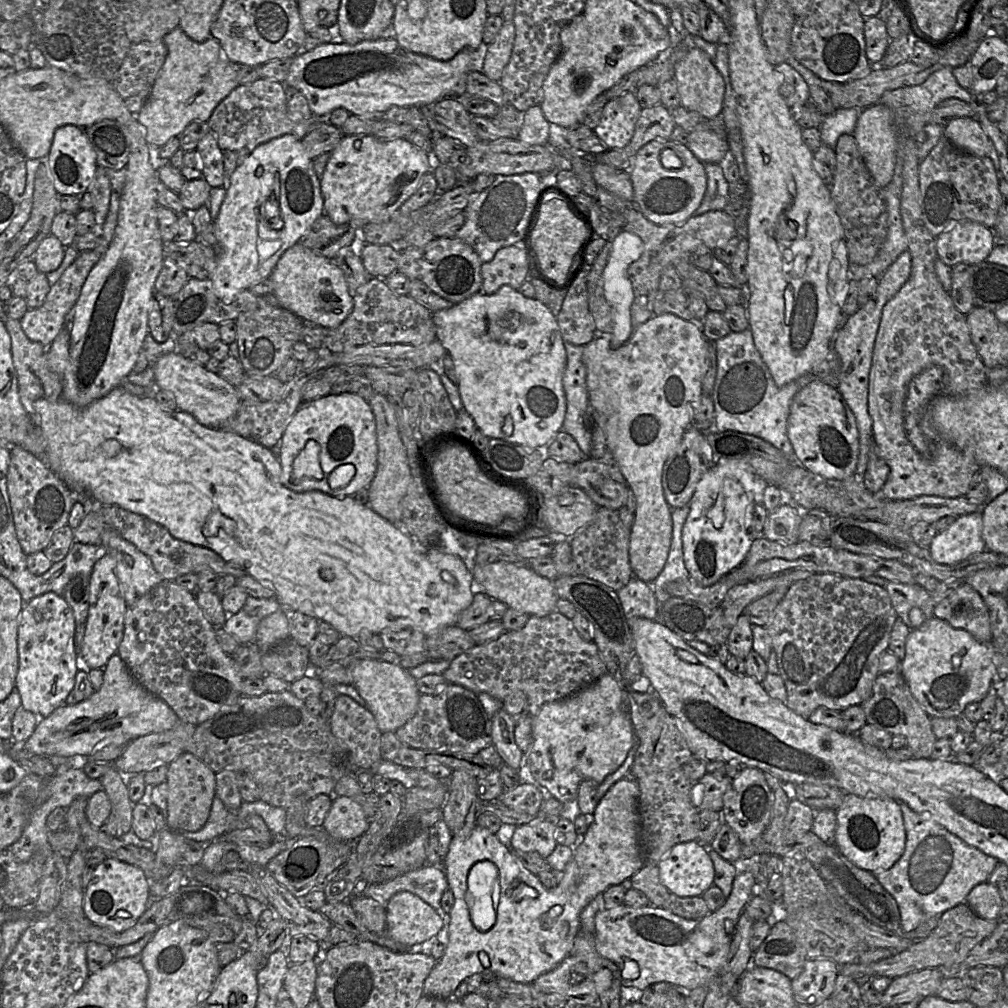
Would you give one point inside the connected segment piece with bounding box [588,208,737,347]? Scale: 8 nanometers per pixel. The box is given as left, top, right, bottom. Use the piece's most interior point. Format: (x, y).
(630, 265)

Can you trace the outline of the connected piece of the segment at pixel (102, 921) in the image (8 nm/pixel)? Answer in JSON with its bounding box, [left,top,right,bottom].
[83,857,149,932]

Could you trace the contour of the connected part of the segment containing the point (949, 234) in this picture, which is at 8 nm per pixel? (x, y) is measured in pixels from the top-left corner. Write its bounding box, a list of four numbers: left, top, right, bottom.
[936,221,997,265]

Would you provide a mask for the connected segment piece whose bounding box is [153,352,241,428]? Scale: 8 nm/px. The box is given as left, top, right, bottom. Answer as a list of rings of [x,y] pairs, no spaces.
[[[172,352],[163,355],[155,362],[153,369],[156,389],[172,393],[177,409],[192,415],[205,427],[224,428],[240,406],[241,399],[235,387],[181,354]]]

